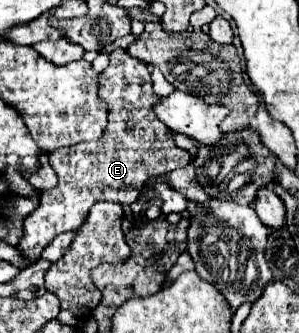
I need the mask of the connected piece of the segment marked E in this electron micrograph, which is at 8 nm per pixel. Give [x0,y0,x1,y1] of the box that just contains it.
[19,49,191,259]

